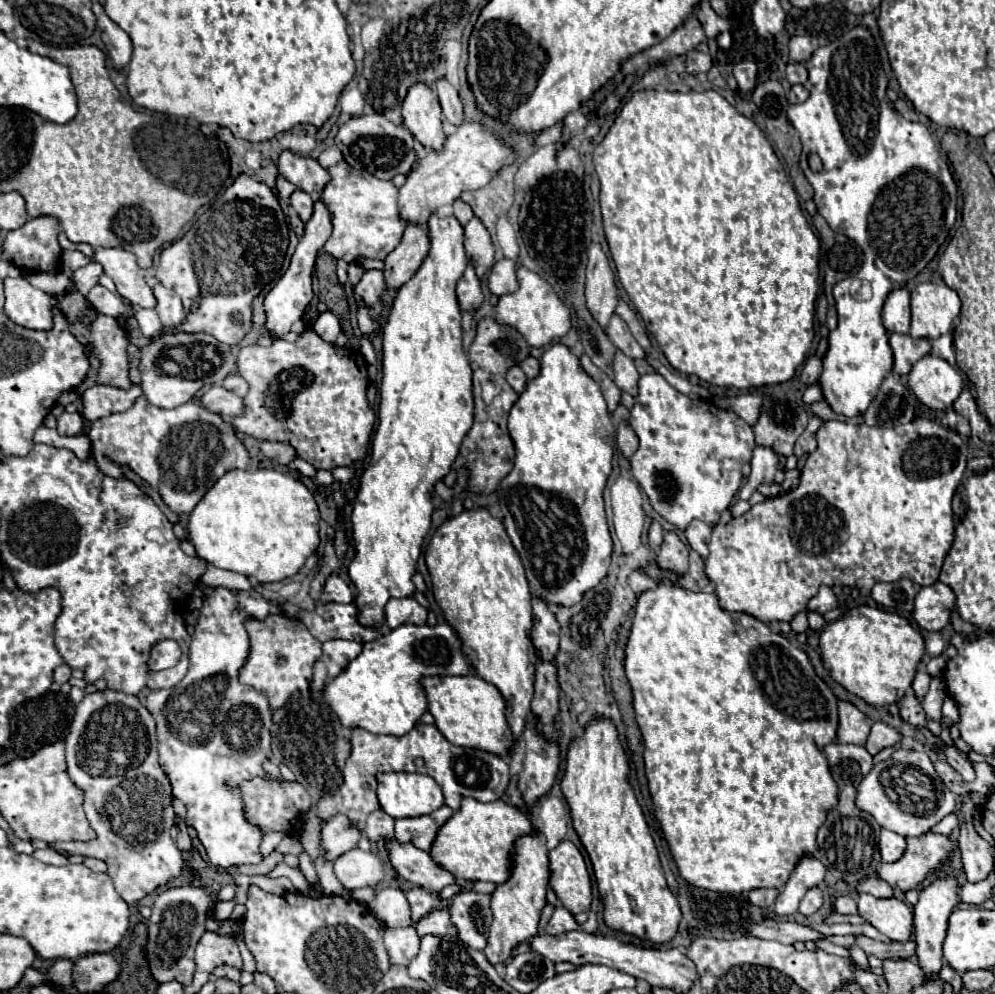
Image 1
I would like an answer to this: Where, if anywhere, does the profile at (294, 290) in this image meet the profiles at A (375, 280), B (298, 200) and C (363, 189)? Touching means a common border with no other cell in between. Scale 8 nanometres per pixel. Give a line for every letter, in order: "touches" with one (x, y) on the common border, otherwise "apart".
A: apart
B: touches (312, 212)
C: touches (330, 220)

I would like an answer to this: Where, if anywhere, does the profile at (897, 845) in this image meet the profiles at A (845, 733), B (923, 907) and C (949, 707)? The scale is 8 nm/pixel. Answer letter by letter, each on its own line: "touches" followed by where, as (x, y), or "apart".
A: apart
B: apart
C: apart

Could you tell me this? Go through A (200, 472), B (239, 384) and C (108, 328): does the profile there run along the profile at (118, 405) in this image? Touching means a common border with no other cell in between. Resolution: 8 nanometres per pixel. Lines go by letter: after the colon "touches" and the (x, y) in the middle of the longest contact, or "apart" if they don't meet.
A: touches (119, 411)
B: apart
C: touches (114, 387)

